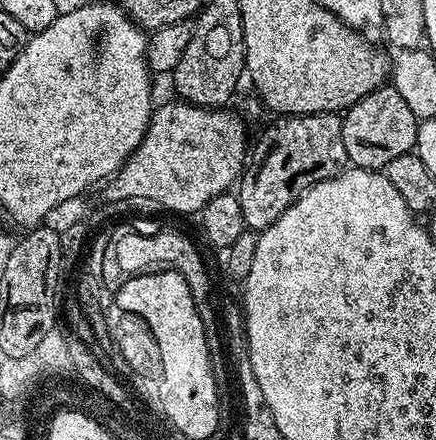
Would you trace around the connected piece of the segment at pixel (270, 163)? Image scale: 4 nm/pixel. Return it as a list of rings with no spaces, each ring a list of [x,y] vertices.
[[[325,111],[324,113],[316,113],[315,115],[283,115],[273,120],[275,123],[263,133],[258,139],[258,144],[253,144],[252,150],[248,155],[248,162],[245,164],[244,170],[236,184],[236,194],[240,201],[240,210],[244,212],[244,221],[247,228],[251,232],[261,233],[264,229],[268,229],[268,225],[272,225],[272,221],[276,221],[276,217],[280,217],[280,213],[284,213],[284,209],[288,209],[298,200],[301,195],[308,189],[312,189],[312,185],[316,185],[325,179],[331,179],[333,175],[340,174],[347,166],[346,150],[344,149],[344,129],[342,128],[342,115]]]

